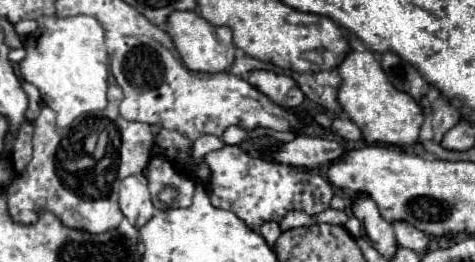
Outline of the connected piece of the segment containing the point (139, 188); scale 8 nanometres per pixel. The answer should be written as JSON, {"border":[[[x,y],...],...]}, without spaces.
{"border":[[[131,175],[123,179],[119,189],[119,205],[123,215],[135,227],[141,227],[143,223],[147,223],[147,219],[151,219],[151,215],[155,213],[155,207],[151,203],[145,175]]]}

